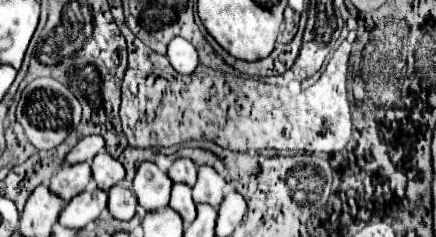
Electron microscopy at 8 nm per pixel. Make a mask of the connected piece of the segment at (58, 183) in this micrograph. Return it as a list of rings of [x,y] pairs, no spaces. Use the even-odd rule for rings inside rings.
[[[77,163],[77,165],[63,165],[51,179],[49,189],[57,193],[59,197],[71,201],[75,195],[85,191],[85,187],[91,181],[91,169],[89,163]]]

